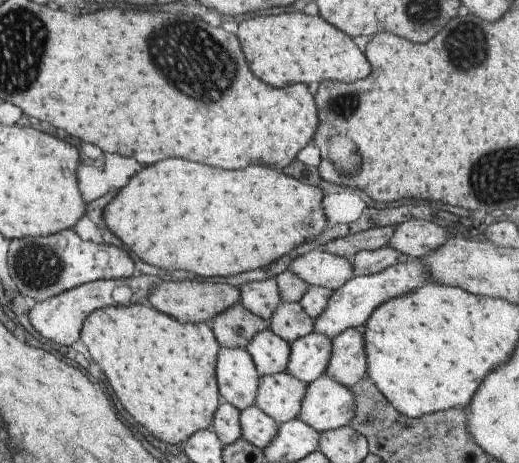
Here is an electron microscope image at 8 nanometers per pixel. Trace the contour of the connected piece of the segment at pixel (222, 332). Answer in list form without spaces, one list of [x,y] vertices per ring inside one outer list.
[[[235,303],[223,313],[219,313],[219,316],[215,316],[210,325],[220,346],[247,349],[250,340],[258,335],[259,331],[270,327],[270,322],[263,321],[262,317],[251,313],[243,304]]]

